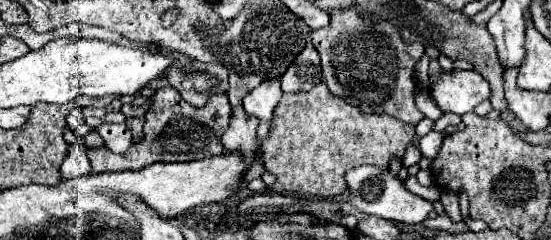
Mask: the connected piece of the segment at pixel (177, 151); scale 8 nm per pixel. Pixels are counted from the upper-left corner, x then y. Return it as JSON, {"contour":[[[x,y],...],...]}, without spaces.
{"contour":[[[160,87],[150,97],[152,105],[146,111],[146,123],[144,123],[144,139],[140,143],[132,143],[130,151],[124,155],[114,155],[112,151],[96,149],[90,151],[90,163],[92,173],[104,173],[104,171],[140,171],[156,161],[168,161],[168,163],[184,163],[184,161],[198,161],[214,155],[222,155],[224,147],[220,143],[222,133],[228,129],[226,113],[232,115],[230,101],[224,93],[212,95],[204,107],[194,107],[186,103],[176,89]]]}

